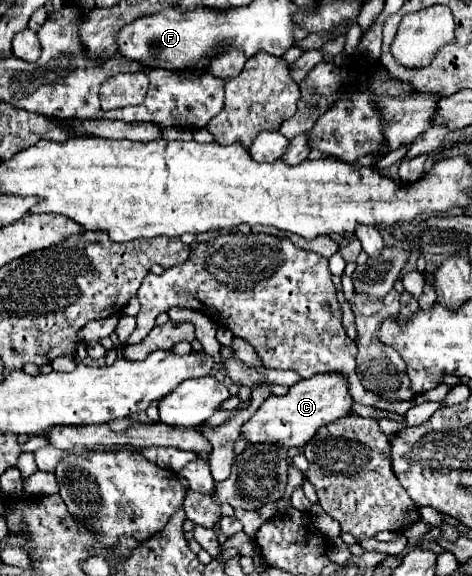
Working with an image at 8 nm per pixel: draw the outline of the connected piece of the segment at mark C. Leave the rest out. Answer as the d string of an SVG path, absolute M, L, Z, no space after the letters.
M316 374L308 380L300 380L298 384L294 384L286 396L270 396L242 426L240 434L250 444L278 444L284 448L302 448L320 426L346 416L352 410L352 404L354 402L342 376Z

